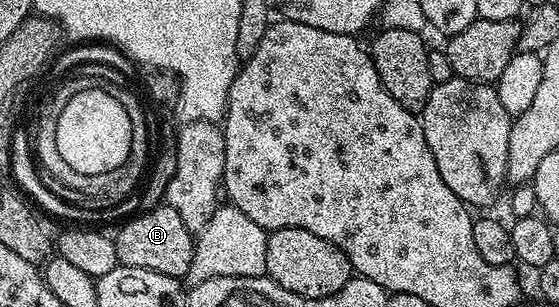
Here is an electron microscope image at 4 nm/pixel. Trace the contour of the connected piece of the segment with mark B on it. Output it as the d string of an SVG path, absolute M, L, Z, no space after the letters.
M161 205L149 211L140 211L120 232L115 232L114 238L119 266L150 269L179 280L187 276L192 260L194 232L186 229L182 217L178 217L178 209Z

